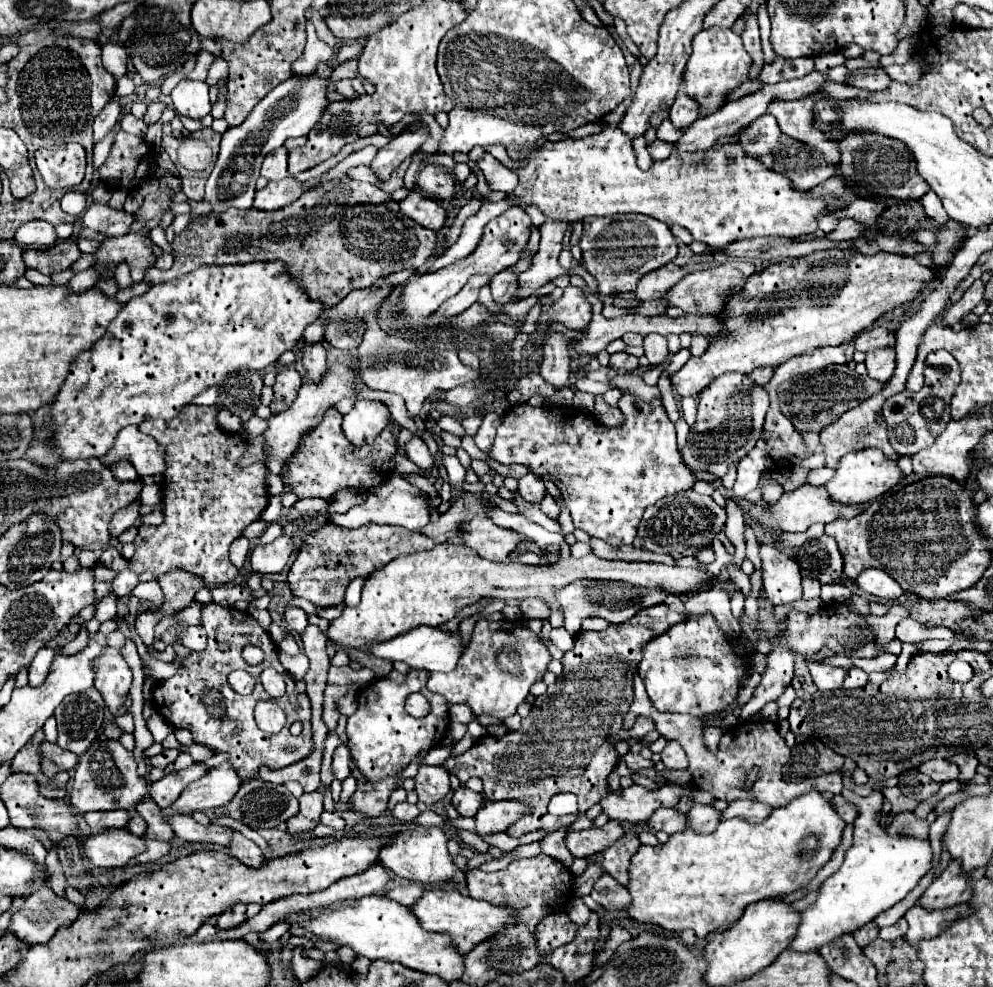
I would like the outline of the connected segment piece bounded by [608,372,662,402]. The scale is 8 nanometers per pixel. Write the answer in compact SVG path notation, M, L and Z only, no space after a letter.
M628 372L628 374L616 374L612 378L608 378L608 384L612 388L618 388L622 394L632 394L642 402L652 402L652 400L662 400L662 394L658 390L658 386L648 386L640 374L636 372Z

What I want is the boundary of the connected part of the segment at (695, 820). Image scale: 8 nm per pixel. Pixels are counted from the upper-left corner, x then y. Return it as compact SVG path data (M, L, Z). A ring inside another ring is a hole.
M694 804L690 812L686 814L686 828L698 832L698 834L710 834L718 826L720 812L714 810L712 806L702 806Z

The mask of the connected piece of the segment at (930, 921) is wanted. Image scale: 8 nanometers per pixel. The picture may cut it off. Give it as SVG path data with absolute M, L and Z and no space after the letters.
M960 904L960 906L954 906L954 908L946 908L946 910L938 910L938 912L928 912L924 910L922 906L912 906L904 918L908 922L908 934L904 936L914 948L918 948L918 940L922 938L934 938L938 936L942 924L954 920L954 918L960 918L960 916L966 916L968 912L968 906L966 904Z

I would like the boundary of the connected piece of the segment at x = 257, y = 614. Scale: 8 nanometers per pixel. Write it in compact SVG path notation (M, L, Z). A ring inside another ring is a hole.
M250 604L248 607L248 613L260 624L260 626L262 626L262 628L264 628L264 630L269 630L272 619L267 609L258 610Z

